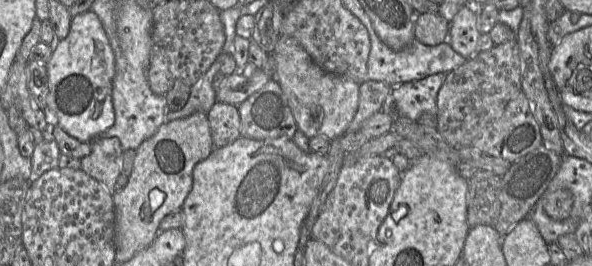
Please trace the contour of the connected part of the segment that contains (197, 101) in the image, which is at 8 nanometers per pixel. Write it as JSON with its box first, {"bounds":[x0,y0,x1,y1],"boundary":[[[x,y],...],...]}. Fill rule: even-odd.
{"bounds":[166,53,222,122],"boundary":[[[222,53],[211,65],[208,71],[193,85],[189,99],[185,106],[179,111],[168,110],[166,122],[188,117],[196,112],[208,114],[216,103],[216,92],[213,88],[213,79],[222,64]]]}

